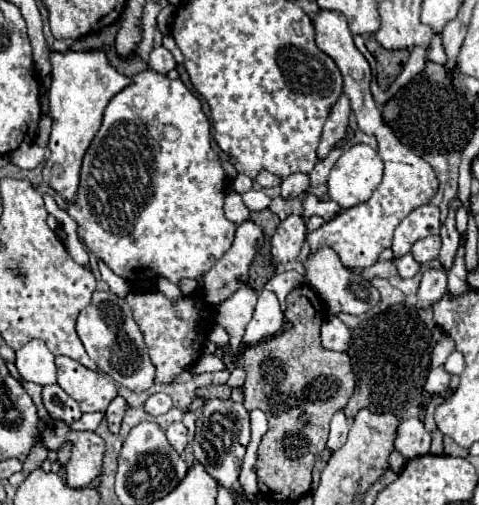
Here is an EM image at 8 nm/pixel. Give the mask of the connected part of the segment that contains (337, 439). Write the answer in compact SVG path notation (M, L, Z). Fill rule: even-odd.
M342 409L336 411L336 415L332 417L332 423L330 423L330 437L328 437L326 447L330 447L332 451L342 447L346 443L348 429L350 429L350 419L344 415Z

